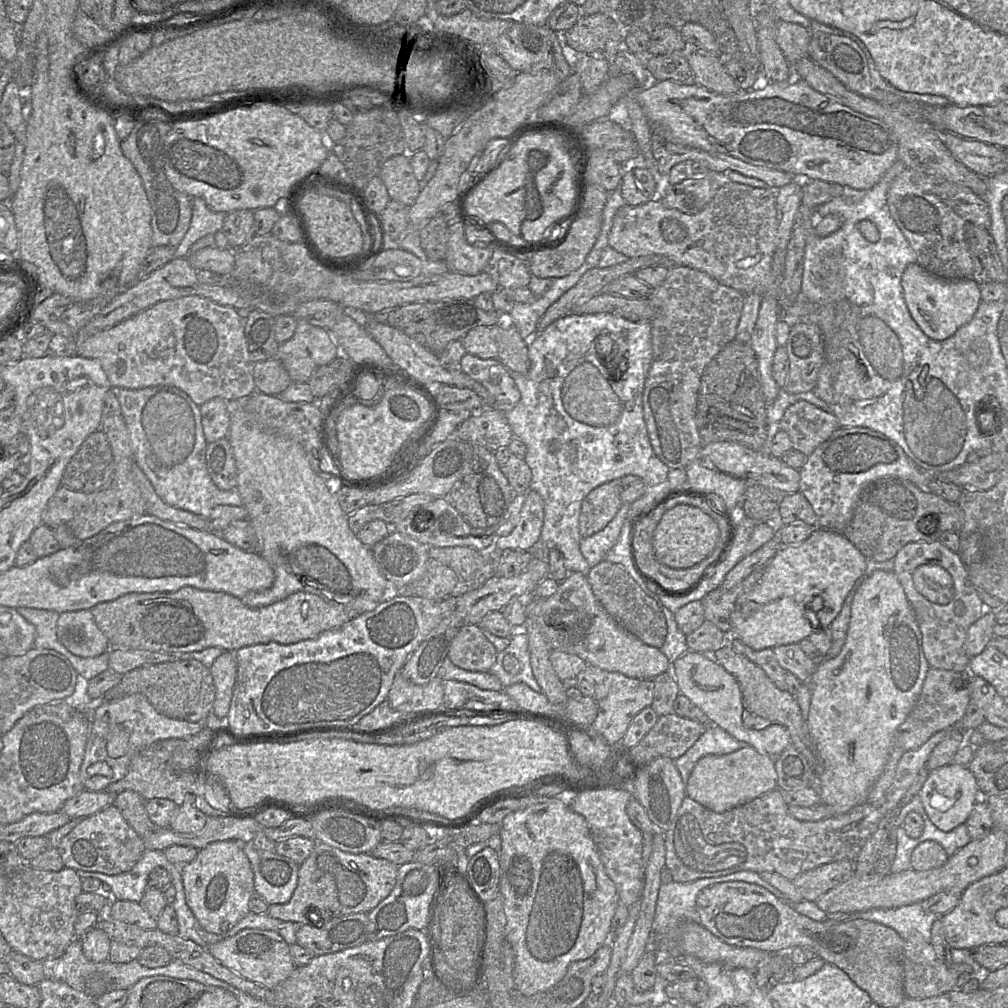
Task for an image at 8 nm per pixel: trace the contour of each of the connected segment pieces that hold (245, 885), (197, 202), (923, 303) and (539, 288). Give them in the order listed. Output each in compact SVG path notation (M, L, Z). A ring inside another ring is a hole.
M232 839L212 842L181 868L186 903L201 927L209 933L226 933L250 911L254 876L244 852L245 843Z
M193 198L191 205L191 224L184 238L176 247L176 258L186 258L190 253L192 245L199 239L221 231L228 214L212 210L202 198Z
M911 264L905 269L901 284L912 318L922 332L935 341L952 337L958 329L972 320L982 302L979 285L972 279L941 279L928 273L919 264Z
M619 189L609 192L606 205L601 213L602 227L599 236L582 266L571 274L557 279L531 275L528 288L535 296L535 300L531 303L515 303L508 318L505 318L505 321L516 327L522 338L528 341L530 359L528 373L509 371L521 393L521 399L513 409L506 413L506 418L512 429L513 438L519 438L527 447L524 460L532 472L530 489L536 491L544 502L544 523L540 540L546 548L556 548L567 560L574 559L574 555L580 551L579 516L583 499L587 494L606 482L621 479L627 475L638 476L643 480L645 492L630 504L619 538L605 555L604 560L622 565L642 590L656 601L664 615L667 629L667 635L660 651L672 664L688 651L687 635L679 629L674 613L662 604L659 596L651 591L642 579L633 556L631 542L632 527L635 526L637 517L641 513L670 489L688 486L685 468L670 469L656 456L644 421L643 392L653 359L651 322L632 322L610 313L568 314L551 323L542 332L537 332L537 323L546 310L575 286L587 271L595 267L608 268L629 259L608 244L613 218L623 205L625 205L625 201Z

